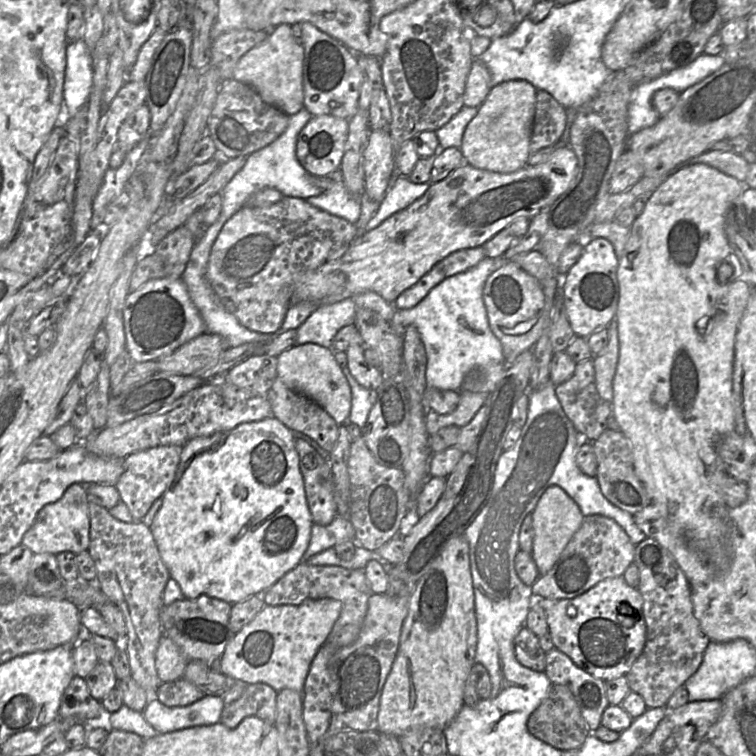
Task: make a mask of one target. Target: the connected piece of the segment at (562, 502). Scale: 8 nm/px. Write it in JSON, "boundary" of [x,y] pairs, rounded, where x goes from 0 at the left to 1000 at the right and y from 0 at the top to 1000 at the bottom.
{"boundary":[[[728,643],[717,653],[705,684],[705,726],[704,737],[709,745],[714,762],[722,759],[735,745],[762,702],[767,698],[772,683],[761,663],[738,643]]]}

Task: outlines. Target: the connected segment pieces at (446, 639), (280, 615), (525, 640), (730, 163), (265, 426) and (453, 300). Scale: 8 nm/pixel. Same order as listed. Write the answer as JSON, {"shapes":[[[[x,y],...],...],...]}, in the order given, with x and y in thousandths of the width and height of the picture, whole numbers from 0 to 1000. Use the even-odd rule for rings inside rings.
{"shapes":[[[[610,708],[590,717],[542,790],[524,869],[504,915],[499,967],[529,975],[552,962],[587,964],[614,933],[614,910],[630,877],[630,856],[620,720]]],[[[422,792],[422,794],[405,794],[396,800],[369,800],[369,802],[351,802],[337,816],[336,819],[324,827],[316,836],[313,836],[307,847],[302,851],[298,857],[296,864],[291,869],[292,877],[292,889],[303,896],[311,897],[313,899],[321,901],[325,905],[337,905],[337,903],[352,903],[362,910],[366,915],[374,911],[388,911],[399,918],[402,911],[403,899],[406,897],[410,880],[419,865],[425,854],[434,848],[434,841],[450,815],[452,807],[452,798],[443,792]]],[[[692,828],[680,844],[680,861],[684,874],[690,881],[721,890],[722,864],[714,854],[713,843],[696,828]]],[[[938,198],[927,205],[914,209],[901,218],[929,216],[940,220],[960,231],[968,233],[979,241],[984,241],[989,231],[991,216],[979,204]]],[[[358,552],[340,558],[321,560],[299,571],[251,582],[241,593],[230,635],[214,655],[214,669],[197,700],[225,765],[235,772],[245,792],[259,792],[272,787],[307,800],[333,788],[347,788],[372,763],[399,743],[399,735],[409,720],[413,694],[414,688],[403,657],[396,606],[385,569],[364,552]]],[[[642,340],[627,353],[595,365],[575,378],[566,390],[549,406],[536,410],[524,410],[521,403],[509,398],[496,386],[485,385],[467,393],[472,407],[496,411],[508,423],[515,426],[525,442],[534,443],[536,435],[546,430],[552,434],[562,458],[565,471],[563,509],[583,516],[608,517],[615,495],[630,483],[648,480],[667,481],[664,456],[647,433],[643,407],[639,398],[639,381],[644,368],[659,353],[673,344],[651,343]]]]}

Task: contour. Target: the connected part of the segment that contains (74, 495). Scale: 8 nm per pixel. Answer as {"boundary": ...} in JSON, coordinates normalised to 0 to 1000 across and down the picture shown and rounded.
{"boundary":[[[98,639],[83,656],[71,665],[60,668],[50,679],[46,690],[32,706],[28,720],[44,733],[95,730],[101,734],[112,729],[119,717],[118,660],[114,643]]]}

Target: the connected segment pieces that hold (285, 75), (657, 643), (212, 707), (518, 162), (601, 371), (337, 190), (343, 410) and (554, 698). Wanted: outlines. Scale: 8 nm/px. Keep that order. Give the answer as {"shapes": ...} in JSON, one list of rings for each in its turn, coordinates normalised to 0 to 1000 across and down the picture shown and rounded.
{"shapes":[[[[369,32],[358,37],[349,54],[315,79],[308,93],[308,104],[331,112],[352,136],[385,153],[402,140],[401,78],[401,61],[390,54],[384,33]]],[[[854,710],[840,722],[839,745],[845,754],[844,780],[851,791],[854,851],[827,894],[833,914],[851,923],[856,938],[872,937],[922,888],[939,845],[918,815],[910,767],[885,729]]],[[[271,919],[249,934],[231,935],[222,935],[201,922],[189,939],[189,946],[210,971],[217,971],[291,955],[296,935],[295,922],[288,919]]],[[[673,106],[649,116],[630,153],[618,165],[608,200],[618,217],[638,225],[676,229],[696,220],[708,152],[710,118],[696,106]]],[[[810,425],[802,434],[804,454],[799,464],[783,475],[787,491],[787,509],[794,525],[804,533],[811,528],[811,500],[819,471],[815,426]]],[[[450,224],[433,234],[440,237],[439,246],[423,258],[410,261],[405,266],[423,278],[470,296],[478,283],[476,262],[459,251]]],[[[414,454],[386,458],[366,471],[366,500],[382,515],[426,538],[448,563],[460,558],[466,528],[464,512],[438,460]]],[[[730,905],[730,911],[724,923],[700,948],[697,964],[710,978],[745,993],[766,989],[782,971],[753,910],[746,906],[733,905]]]]}

